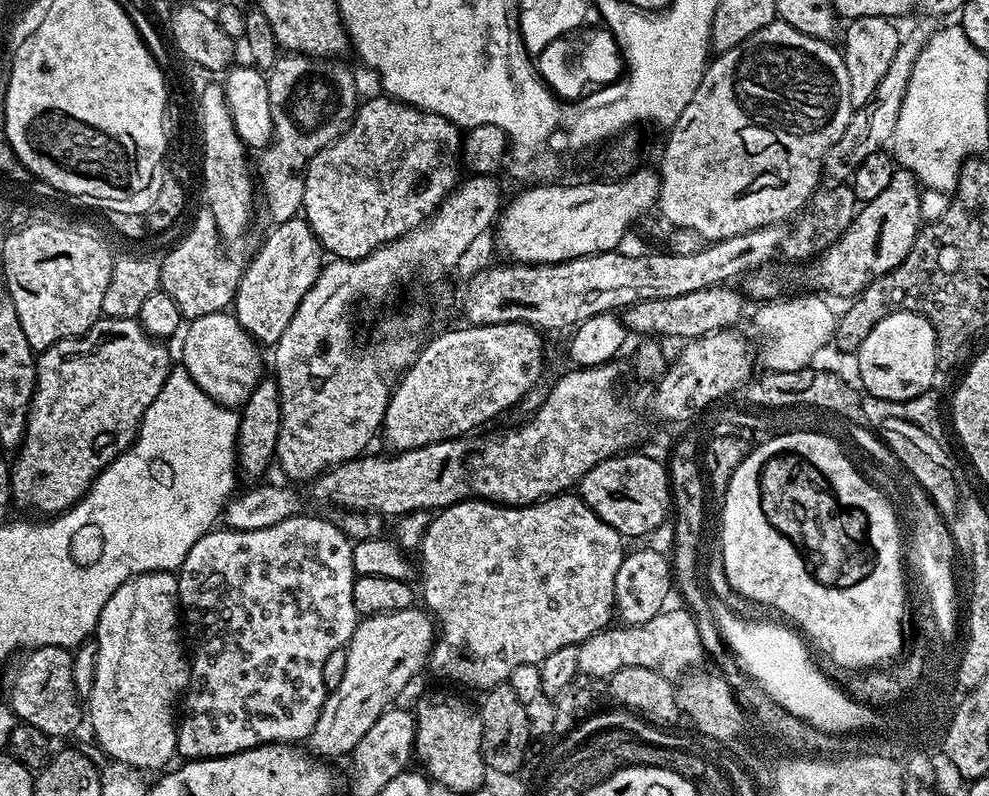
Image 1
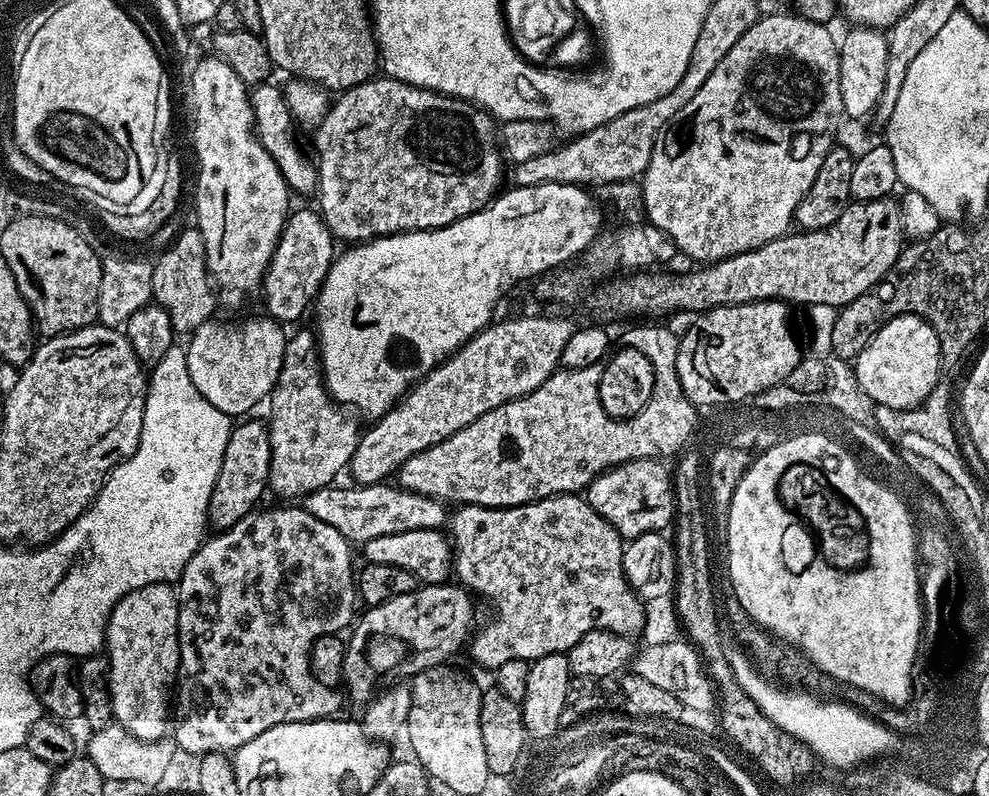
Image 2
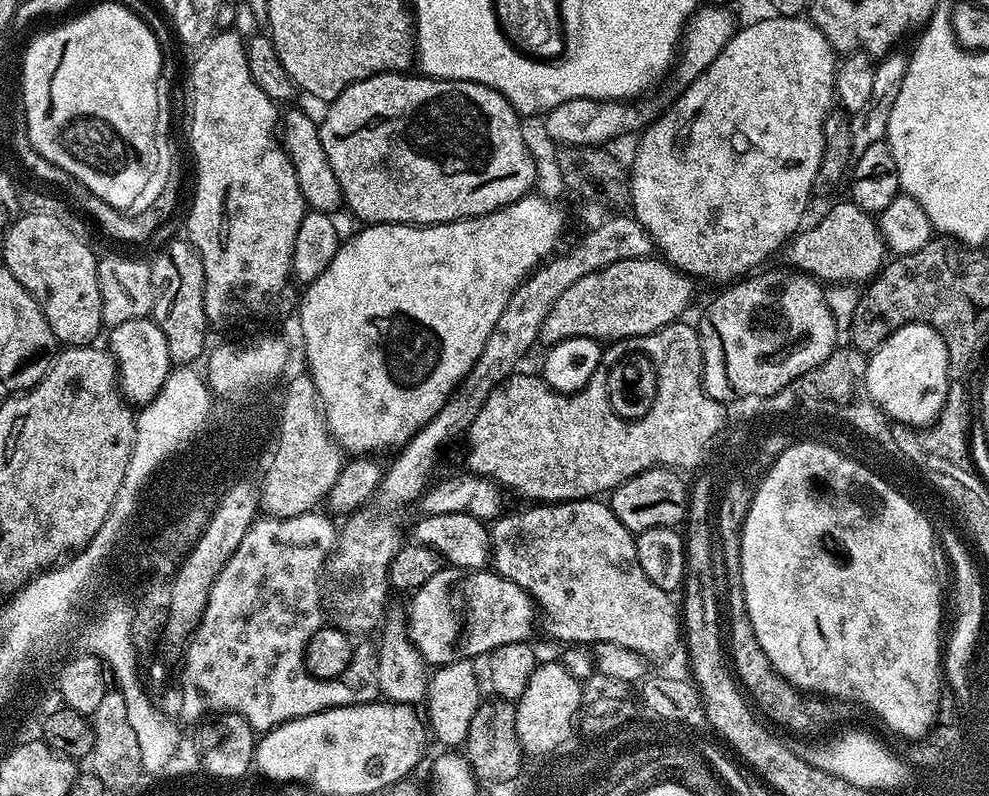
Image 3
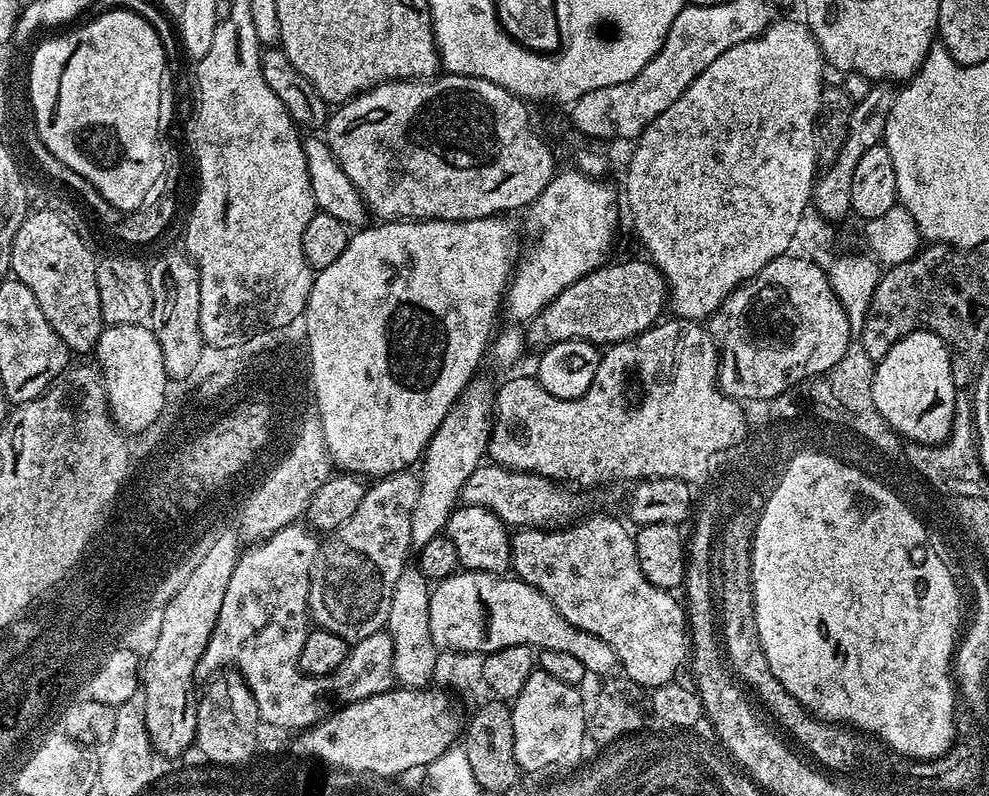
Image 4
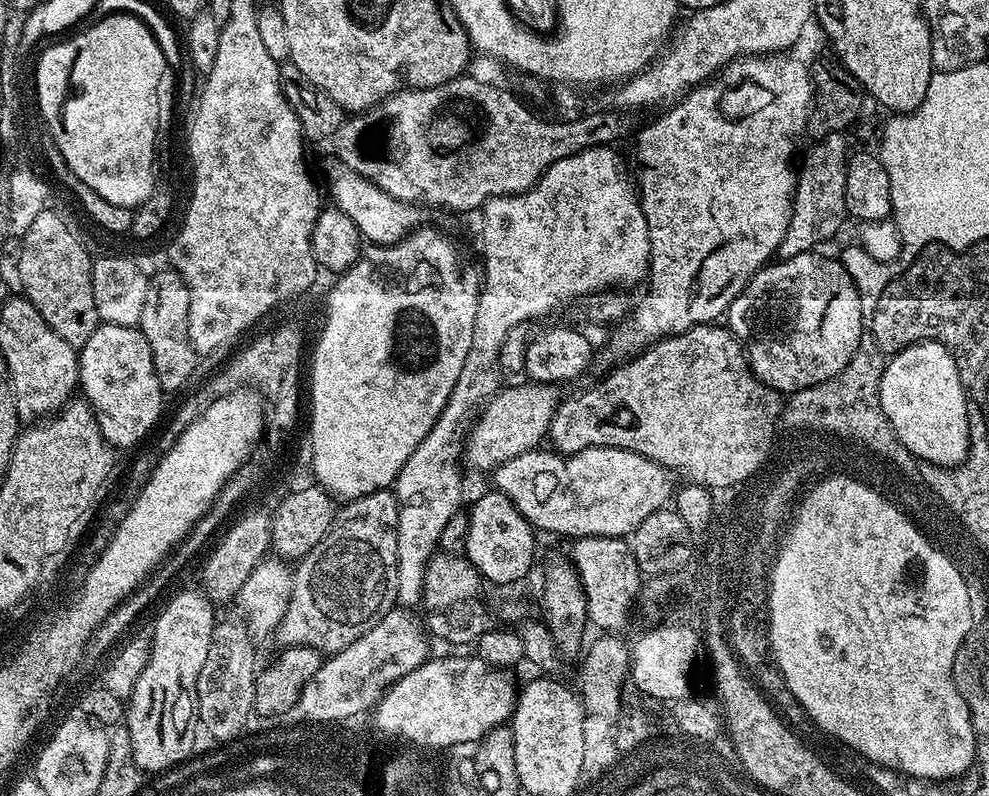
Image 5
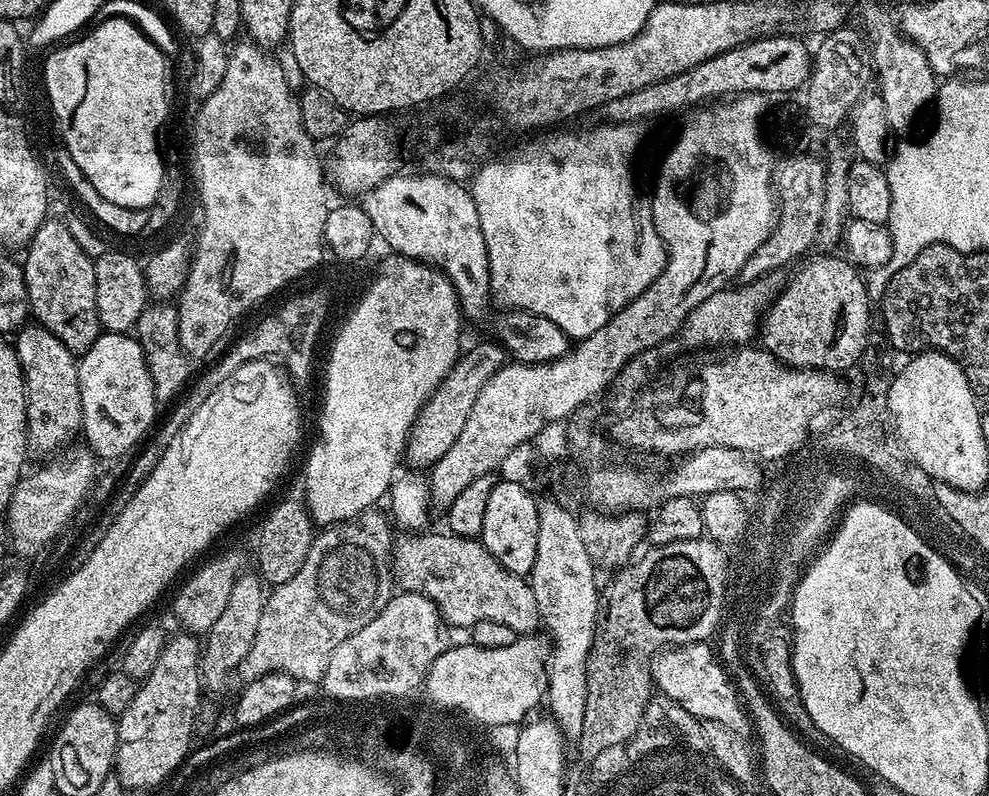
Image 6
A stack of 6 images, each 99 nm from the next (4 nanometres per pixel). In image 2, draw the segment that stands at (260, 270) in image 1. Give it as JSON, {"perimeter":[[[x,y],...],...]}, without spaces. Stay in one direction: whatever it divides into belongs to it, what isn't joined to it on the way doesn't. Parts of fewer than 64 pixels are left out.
{"perimeter":[[[315,207],[300,208],[297,212],[295,209],[284,223],[280,241],[264,276],[262,301],[268,307],[265,308],[267,315],[273,320],[287,322],[298,319],[307,308],[309,311],[337,252],[337,241],[319,211]]]}

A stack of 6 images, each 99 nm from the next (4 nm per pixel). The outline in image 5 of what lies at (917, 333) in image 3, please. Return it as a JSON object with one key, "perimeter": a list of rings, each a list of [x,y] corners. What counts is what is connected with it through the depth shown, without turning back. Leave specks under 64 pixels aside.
{"perimeter":[[[922,340],[895,353],[887,361],[881,376],[881,404],[886,418],[892,424],[902,446],[926,464],[937,464],[939,468],[955,468],[968,453],[968,419],[966,410],[970,401],[962,382],[958,378],[958,366],[954,366],[954,358],[946,346],[933,340]]]}

